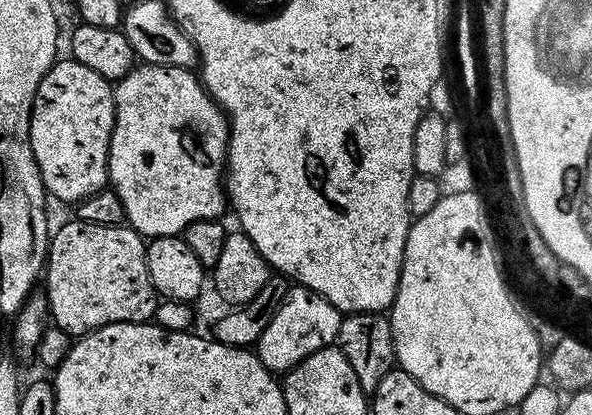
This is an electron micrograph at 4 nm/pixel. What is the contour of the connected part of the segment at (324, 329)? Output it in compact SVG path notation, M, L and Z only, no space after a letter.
M295 284L289 290L274 318L268 323L256 342L256 352L260 363L275 375L285 374L301 363L305 357L316 351L333 346L338 340L343 314L328 299L316 291Z

